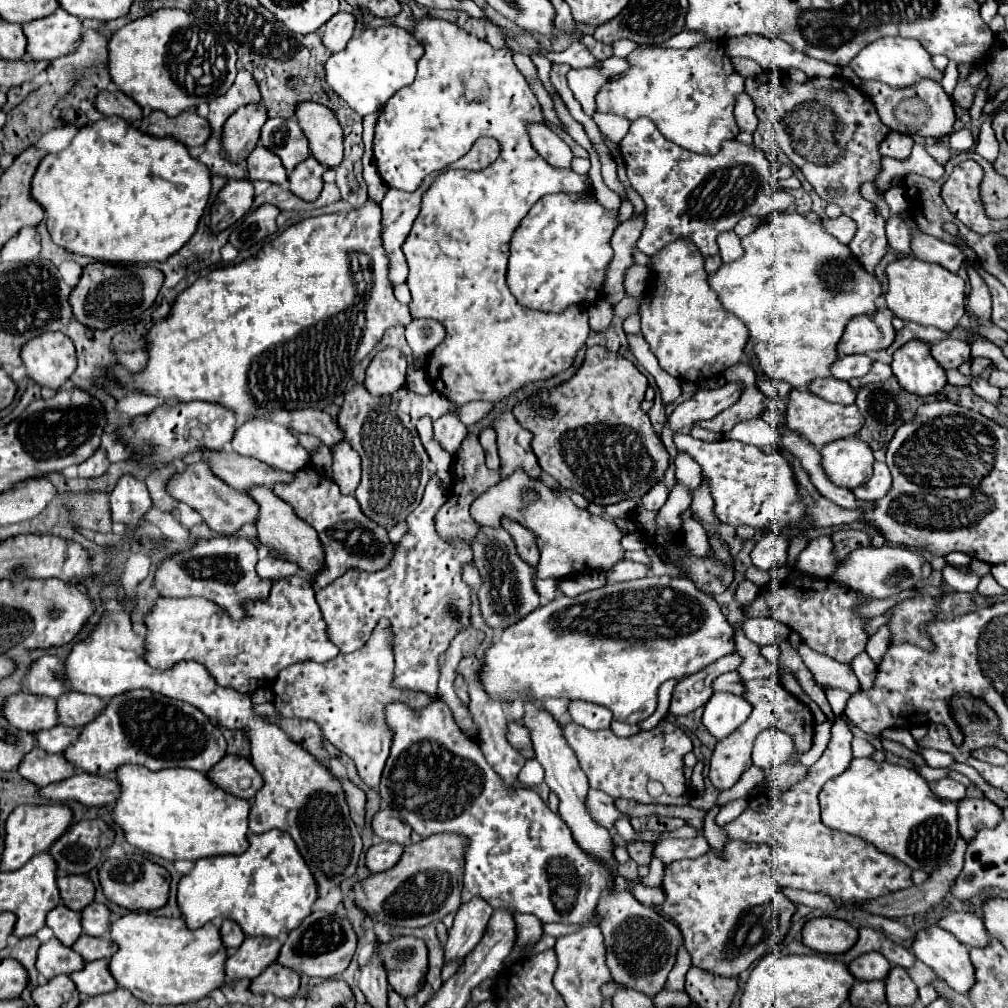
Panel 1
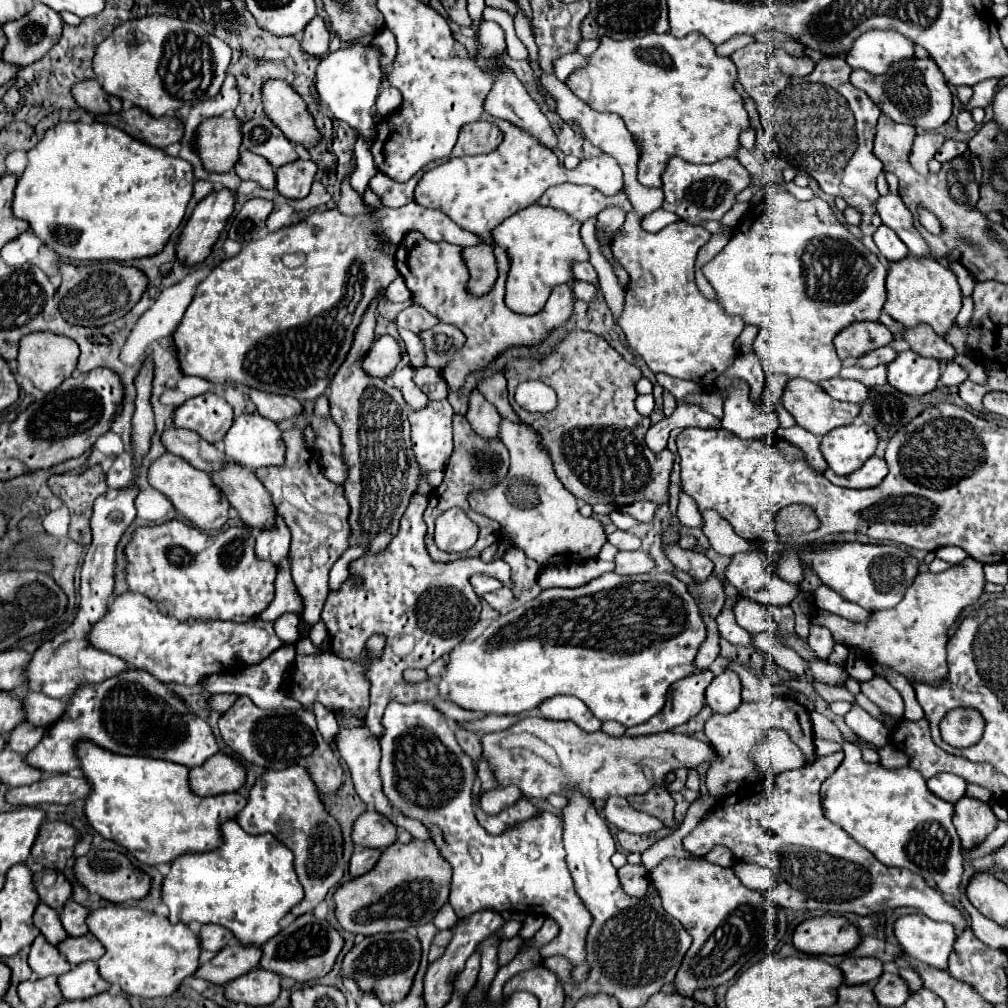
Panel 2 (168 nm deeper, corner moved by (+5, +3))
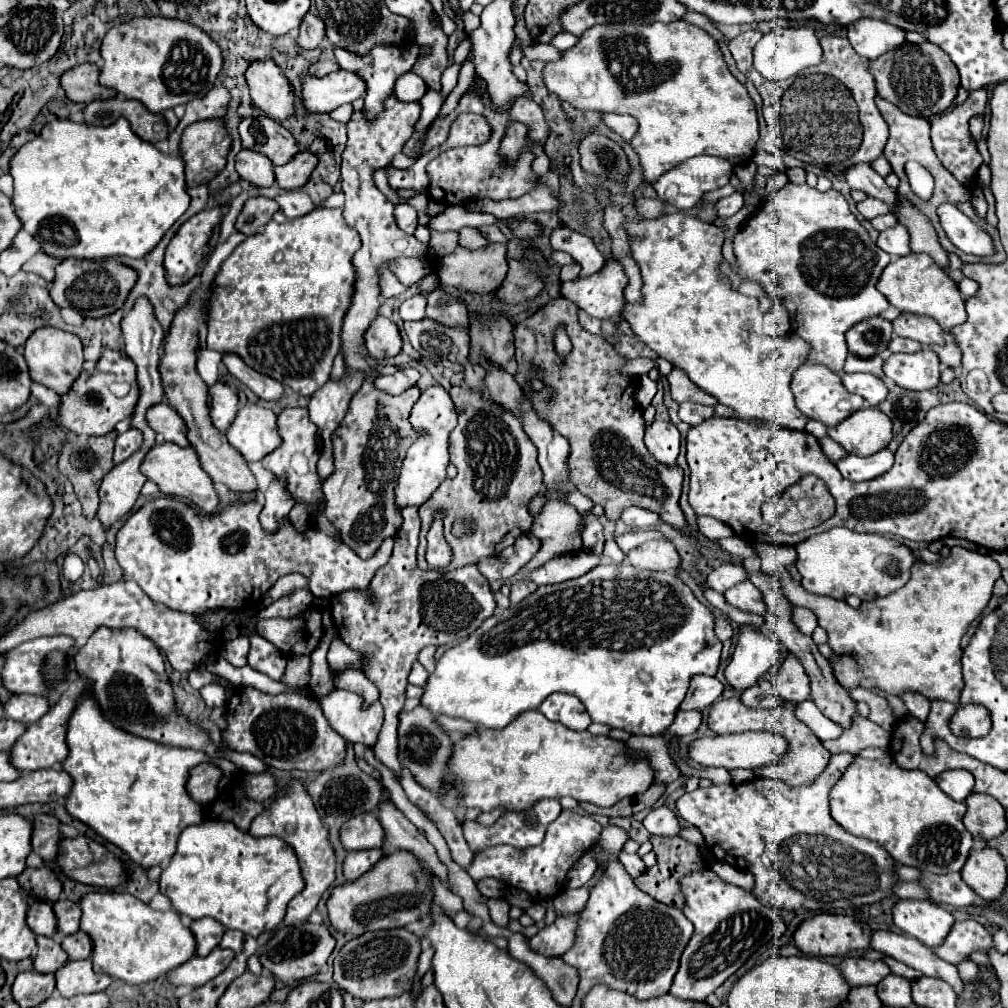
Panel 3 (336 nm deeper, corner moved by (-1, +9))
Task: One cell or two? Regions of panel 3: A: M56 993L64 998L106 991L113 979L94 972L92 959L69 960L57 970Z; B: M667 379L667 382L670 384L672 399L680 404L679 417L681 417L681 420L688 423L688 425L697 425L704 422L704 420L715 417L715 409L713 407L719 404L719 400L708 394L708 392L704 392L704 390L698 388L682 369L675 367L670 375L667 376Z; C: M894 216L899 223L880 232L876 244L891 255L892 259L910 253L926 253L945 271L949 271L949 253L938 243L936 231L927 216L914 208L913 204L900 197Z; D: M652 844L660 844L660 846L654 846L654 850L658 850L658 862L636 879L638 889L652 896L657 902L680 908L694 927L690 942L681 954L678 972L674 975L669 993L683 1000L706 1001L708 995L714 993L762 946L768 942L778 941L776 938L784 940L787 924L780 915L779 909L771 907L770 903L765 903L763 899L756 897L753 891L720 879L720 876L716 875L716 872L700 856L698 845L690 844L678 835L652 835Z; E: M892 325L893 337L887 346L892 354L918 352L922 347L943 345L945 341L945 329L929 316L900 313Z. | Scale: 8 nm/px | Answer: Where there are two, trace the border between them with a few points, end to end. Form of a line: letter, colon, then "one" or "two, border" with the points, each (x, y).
A: one
B: two, border (680, 405), (690, 400), (712, 407)
C: two, border (899, 223), (903, 225), (909, 234), (909, 248), (912, 252)
D: two, border (707, 866), (700, 870), (689, 871), (678, 880), (683, 900), (681, 908)
E: two, border (893, 335), (910, 337), (923, 346)

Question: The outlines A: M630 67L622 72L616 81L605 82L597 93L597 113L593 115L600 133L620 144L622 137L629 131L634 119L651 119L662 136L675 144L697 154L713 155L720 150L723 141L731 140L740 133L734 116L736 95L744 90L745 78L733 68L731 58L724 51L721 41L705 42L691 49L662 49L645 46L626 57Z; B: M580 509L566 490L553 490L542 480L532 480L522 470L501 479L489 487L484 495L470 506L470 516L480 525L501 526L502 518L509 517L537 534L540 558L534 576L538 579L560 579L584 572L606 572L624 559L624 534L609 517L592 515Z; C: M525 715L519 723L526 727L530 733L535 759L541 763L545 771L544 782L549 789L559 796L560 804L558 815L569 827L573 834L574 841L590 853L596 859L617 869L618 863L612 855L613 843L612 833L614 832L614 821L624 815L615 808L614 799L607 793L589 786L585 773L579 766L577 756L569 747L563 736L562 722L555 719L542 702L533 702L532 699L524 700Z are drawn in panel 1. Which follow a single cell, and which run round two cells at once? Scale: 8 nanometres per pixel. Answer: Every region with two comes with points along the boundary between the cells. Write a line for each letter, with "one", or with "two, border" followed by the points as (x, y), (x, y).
A: two, border (597, 112), (614, 112), (620, 116), (625, 116), (631, 121)
B: one
C: two, border (589, 787), (584, 796), (584, 809), (596, 822), (604, 826), (611, 833)

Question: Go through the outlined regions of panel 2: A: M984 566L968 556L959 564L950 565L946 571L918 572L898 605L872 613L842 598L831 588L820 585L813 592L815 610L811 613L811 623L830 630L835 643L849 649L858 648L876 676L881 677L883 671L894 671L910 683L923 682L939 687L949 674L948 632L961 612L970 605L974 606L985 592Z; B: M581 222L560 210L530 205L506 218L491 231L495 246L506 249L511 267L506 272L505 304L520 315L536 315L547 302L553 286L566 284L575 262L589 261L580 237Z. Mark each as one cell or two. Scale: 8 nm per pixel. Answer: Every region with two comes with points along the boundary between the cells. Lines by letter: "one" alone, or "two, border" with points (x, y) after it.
A: two, border (815, 607), (832, 611), (851, 621), (864, 621), (870, 613)
B: one

